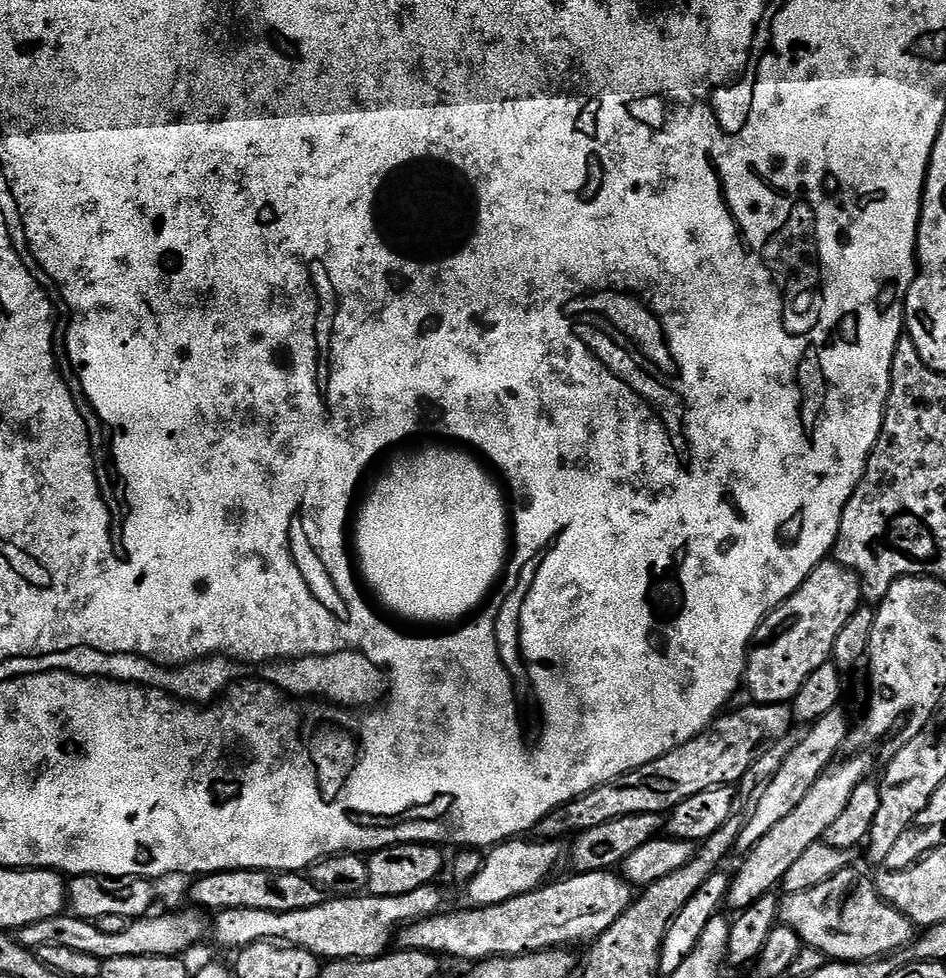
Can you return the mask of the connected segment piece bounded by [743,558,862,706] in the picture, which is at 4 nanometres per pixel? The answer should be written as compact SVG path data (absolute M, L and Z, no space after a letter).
M825 558L818 566L814 566L814 570L810 570L810 574L806 578L806 582L802 582L802 586L798 590L794 590L794 594L790 594L790 598L786 598L782 604L779 604L772 612L768 613L767 618L760 624L760 629L752 637L751 645L746 653L746 663L744 666L743 683L746 685L746 692L752 695L751 699L761 706L770 704L788 704L798 694L798 690L802 686L802 682L806 682L806 678L810 678L810 674L814 674L814 670L818 670L818 666L829 663L834 650L834 638L838 638L838 633L842 631L842 626L846 626L850 614L854 614L856 609L861 607L862 597L860 594L860 580L852 573L851 570L842 566L835 558Z

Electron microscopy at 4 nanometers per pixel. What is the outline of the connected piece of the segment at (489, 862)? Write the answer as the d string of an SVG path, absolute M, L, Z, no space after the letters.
M513 838L506 840L503 844L495 845L495 847L483 857L478 874L473 876L466 884L469 900L467 903L469 905L485 908L486 906L501 904L510 898L518 898L522 894L532 892L535 888L541 887L541 885L553 875L551 872L555 870L556 863L560 860L559 847L561 845L556 842L539 842L540 844L535 844L534 841L528 839L532 838Z

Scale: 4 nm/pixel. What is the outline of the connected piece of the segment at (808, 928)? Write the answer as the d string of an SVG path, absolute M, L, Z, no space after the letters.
M852 866L843 868L838 874L834 874L834 878L822 882L822 886L814 886L814 890L789 892L780 902L779 923L794 930L801 945L822 950L822 954L826 954L832 962L863 962L887 958L909 947L914 940L912 921L906 919L893 904L887 904L869 877L867 880L854 869Z

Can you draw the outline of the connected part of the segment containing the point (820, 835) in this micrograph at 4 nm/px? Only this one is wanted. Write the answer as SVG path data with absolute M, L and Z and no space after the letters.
M868 754L856 755L860 756L846 761L838 768L837 766L829 767L824 775L819 776L801 796L794 810L790 810L790 814L786 814L786 818L782 818L782 822L778 822L778 826L774 826L774 830L770 830L770 834L761 838L752 847L751 852L743 857L744 865L737 870L736 876L734 872L728 886L727 907L743 910L749 908L758 898L769 895L775 889L772 887L775 884L777 887L783 881L786 870L790 870L794 861L809 846L823 841L826 830L830 830L830 826L834 823L834 818L838 818L846 802L850 802L850 794L854 794L854 790L867 777L864 775L872 768L871 758L864 756Z

